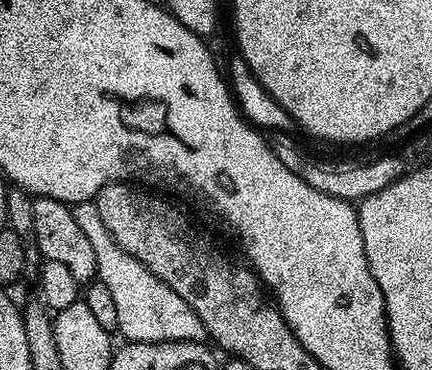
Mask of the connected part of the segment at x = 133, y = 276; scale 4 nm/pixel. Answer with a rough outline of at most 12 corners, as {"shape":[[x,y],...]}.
{"shape":[[93,201],[72,212],[96,250],[127,342],[201,342],[196,312],[108,235]]}

